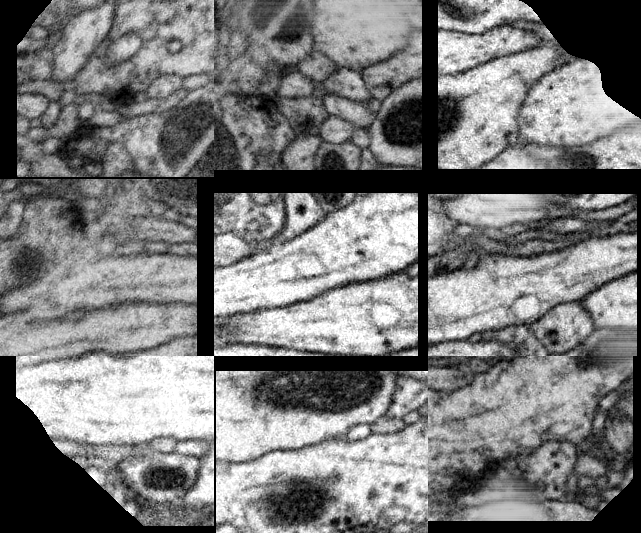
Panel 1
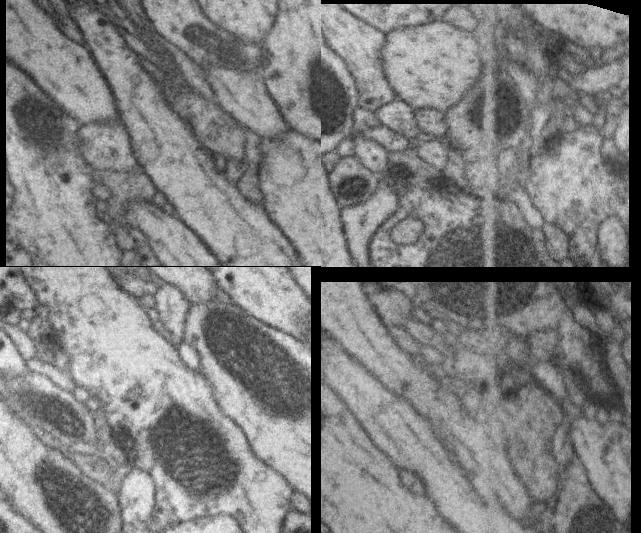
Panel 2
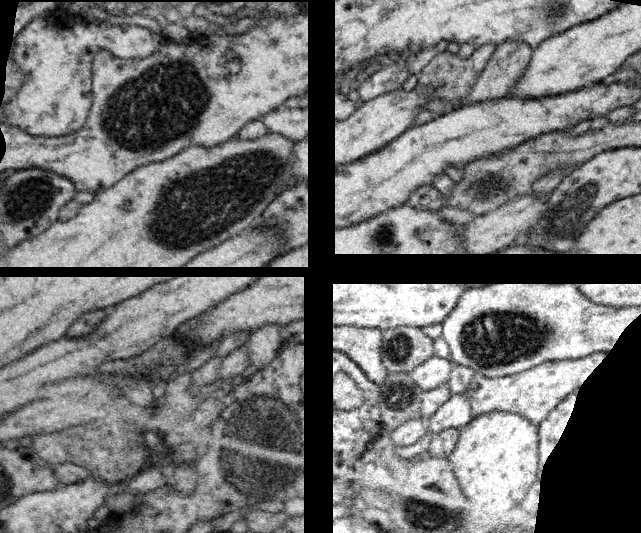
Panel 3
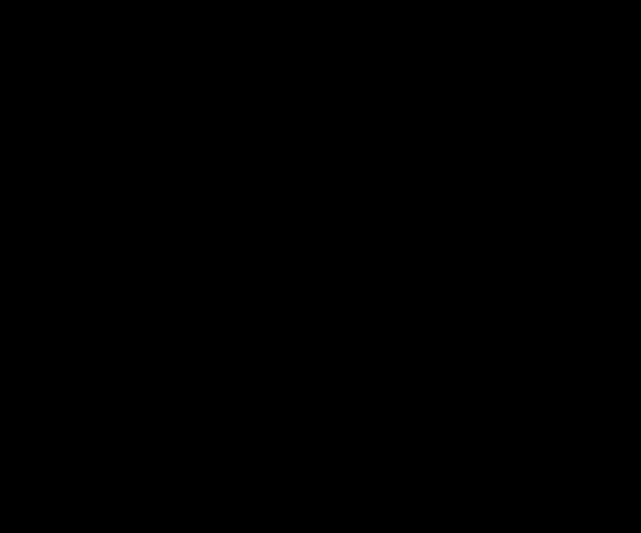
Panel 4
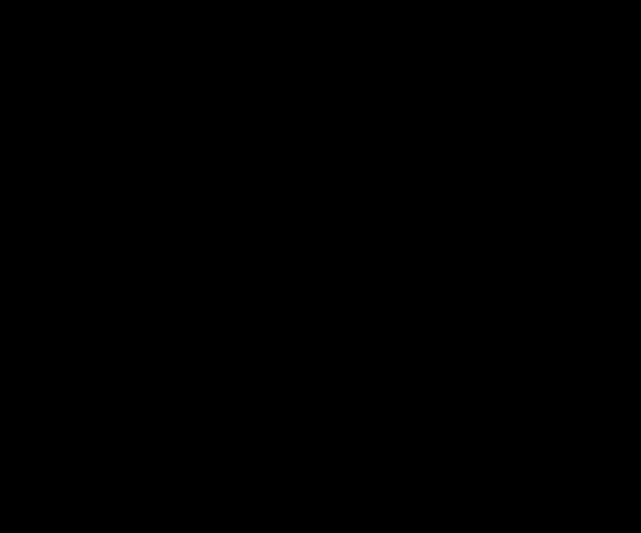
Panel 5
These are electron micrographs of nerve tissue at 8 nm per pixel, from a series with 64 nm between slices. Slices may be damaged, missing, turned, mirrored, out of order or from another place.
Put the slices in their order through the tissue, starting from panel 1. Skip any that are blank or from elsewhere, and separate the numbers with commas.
1, 2, 3

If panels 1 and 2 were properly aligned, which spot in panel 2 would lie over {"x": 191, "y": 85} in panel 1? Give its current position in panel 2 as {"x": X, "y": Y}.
{"x": 536, "y": 224}

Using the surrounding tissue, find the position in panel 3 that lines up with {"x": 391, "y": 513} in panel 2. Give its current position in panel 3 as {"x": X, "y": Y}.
{"x": 59, "y": 294}

